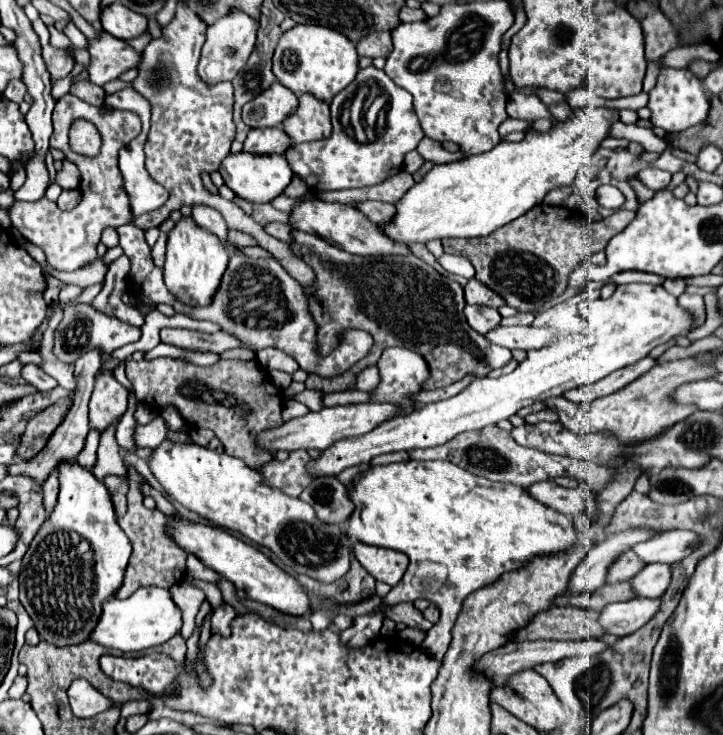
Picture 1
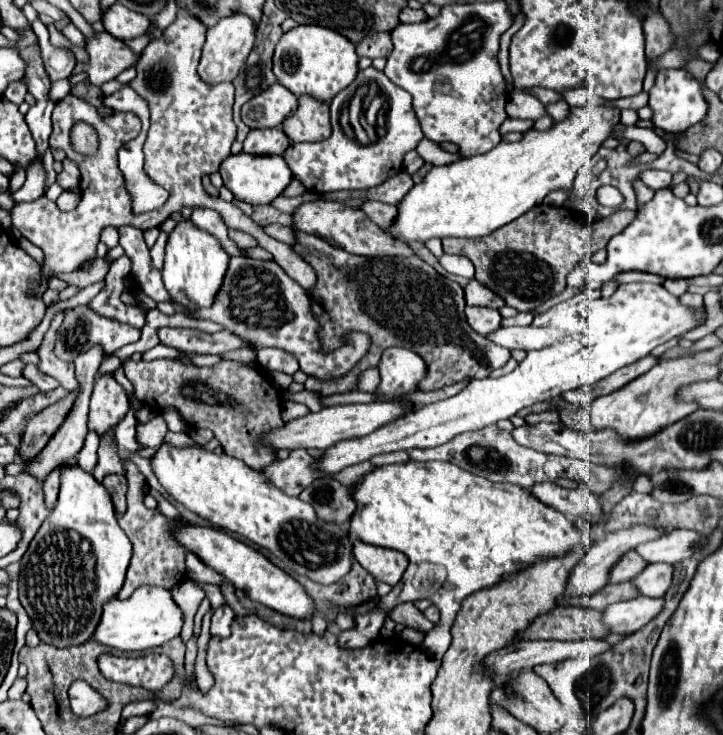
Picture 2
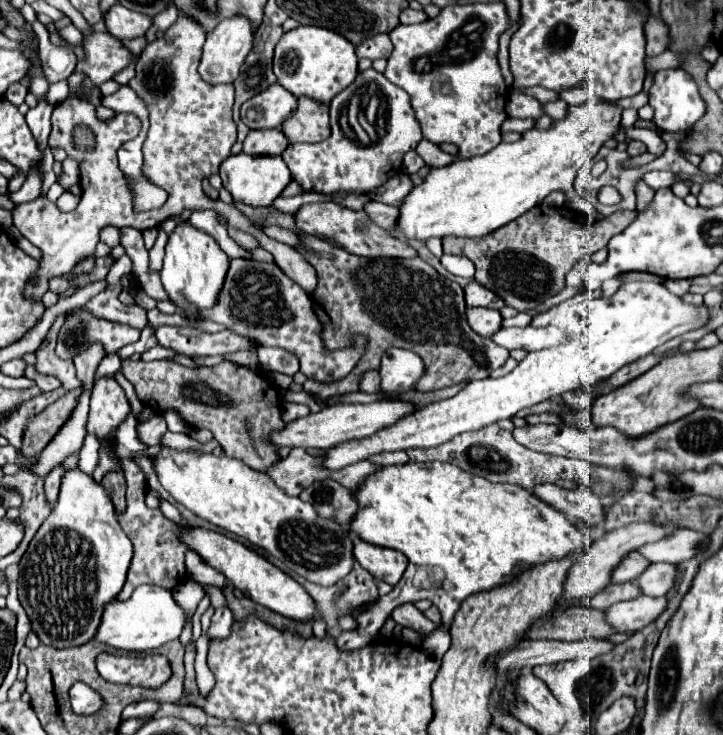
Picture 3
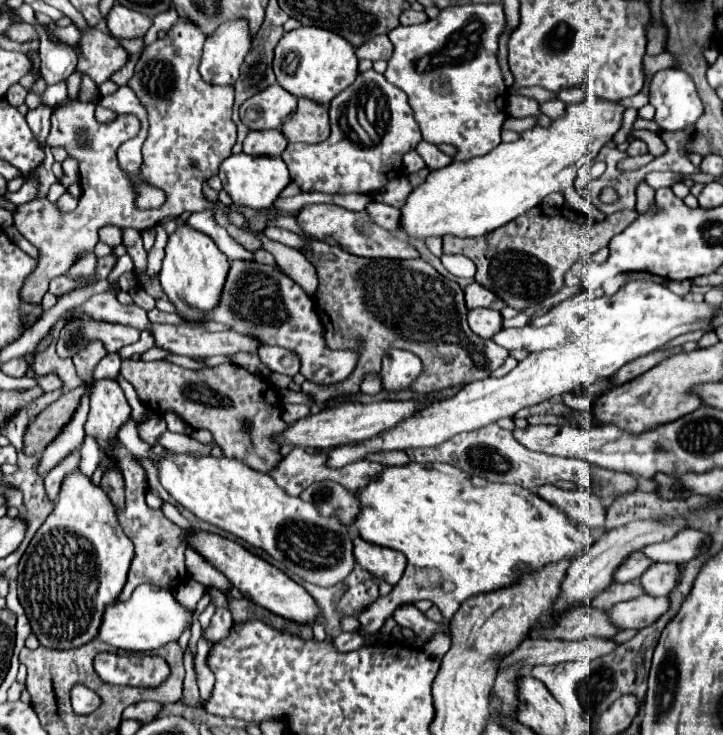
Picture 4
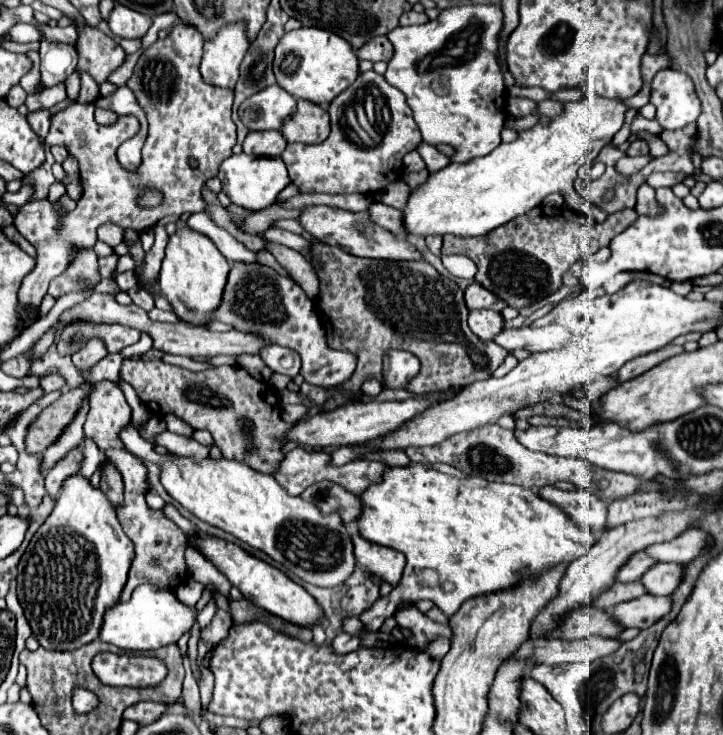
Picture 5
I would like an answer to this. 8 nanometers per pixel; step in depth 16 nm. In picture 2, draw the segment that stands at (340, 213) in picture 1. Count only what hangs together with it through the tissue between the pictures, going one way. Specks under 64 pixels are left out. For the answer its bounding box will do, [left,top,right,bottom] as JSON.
[294,202,414,256]

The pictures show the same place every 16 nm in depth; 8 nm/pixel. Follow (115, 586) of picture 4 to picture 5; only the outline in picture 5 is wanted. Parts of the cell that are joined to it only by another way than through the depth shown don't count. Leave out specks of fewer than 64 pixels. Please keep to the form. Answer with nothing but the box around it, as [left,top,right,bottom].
[18,474,134,650]

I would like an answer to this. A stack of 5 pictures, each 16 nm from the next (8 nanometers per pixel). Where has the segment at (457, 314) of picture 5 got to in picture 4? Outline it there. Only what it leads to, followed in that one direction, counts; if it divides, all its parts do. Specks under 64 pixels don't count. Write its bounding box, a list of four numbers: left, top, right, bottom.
[302,238,508,406]

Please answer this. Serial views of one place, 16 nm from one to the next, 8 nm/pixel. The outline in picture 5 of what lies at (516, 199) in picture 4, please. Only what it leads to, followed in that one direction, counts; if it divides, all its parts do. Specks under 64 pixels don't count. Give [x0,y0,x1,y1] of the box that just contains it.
[404,88,628,236]

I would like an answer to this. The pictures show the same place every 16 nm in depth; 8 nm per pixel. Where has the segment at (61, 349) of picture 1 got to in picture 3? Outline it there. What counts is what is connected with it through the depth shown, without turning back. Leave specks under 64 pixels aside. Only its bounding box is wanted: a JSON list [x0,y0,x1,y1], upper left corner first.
[56,312,140,358]

